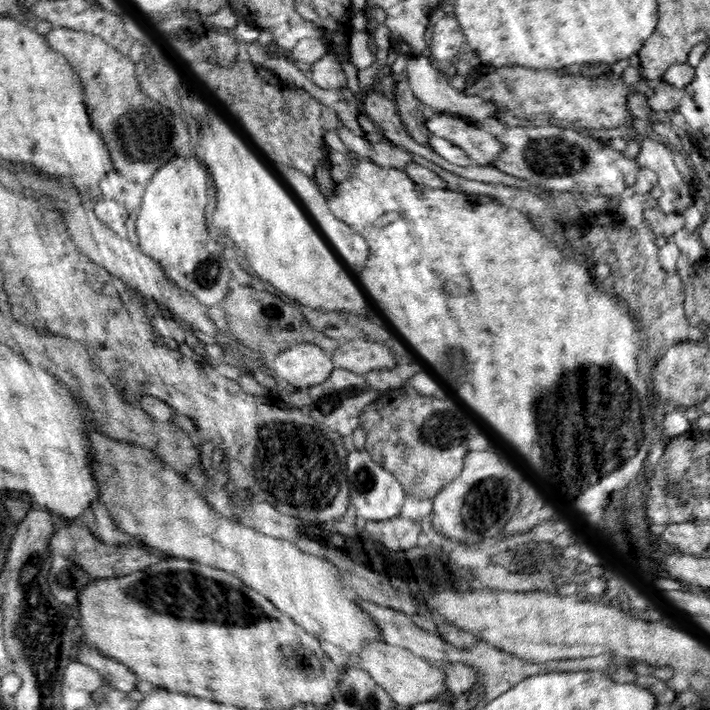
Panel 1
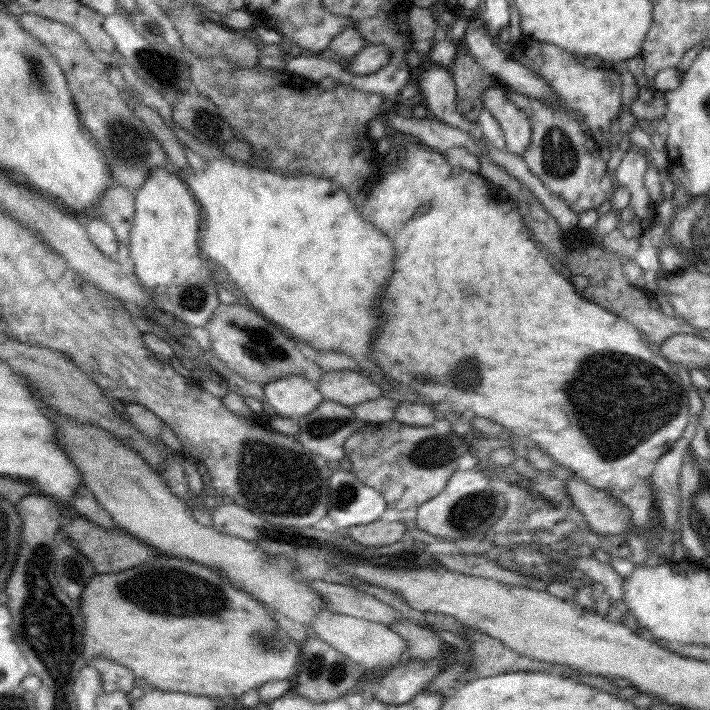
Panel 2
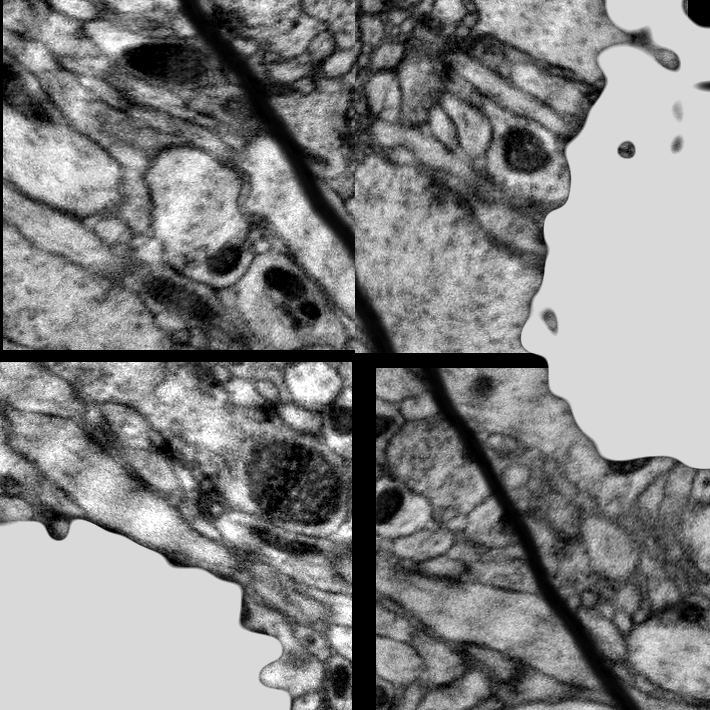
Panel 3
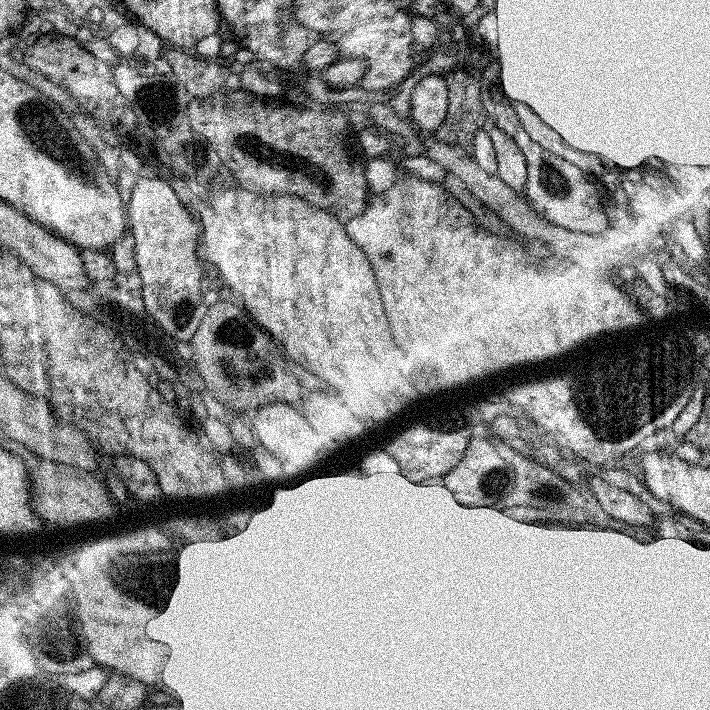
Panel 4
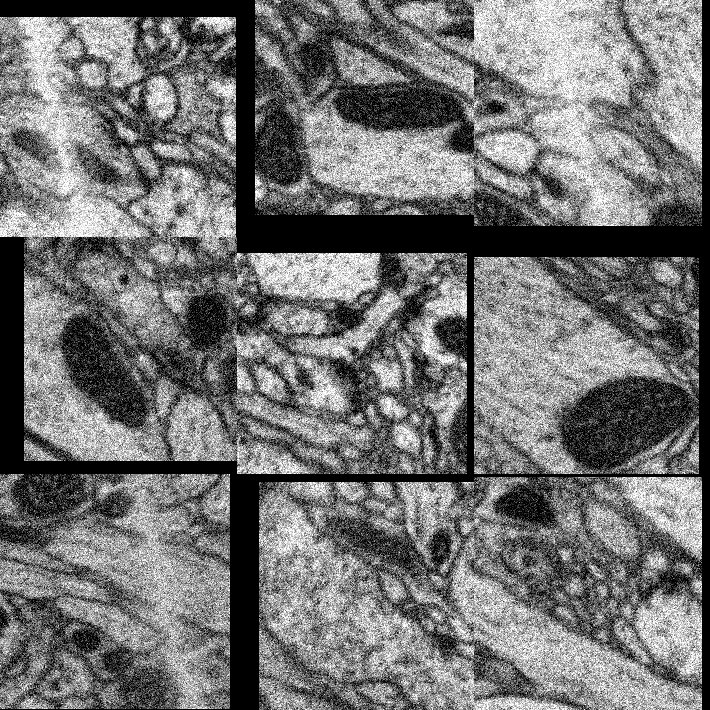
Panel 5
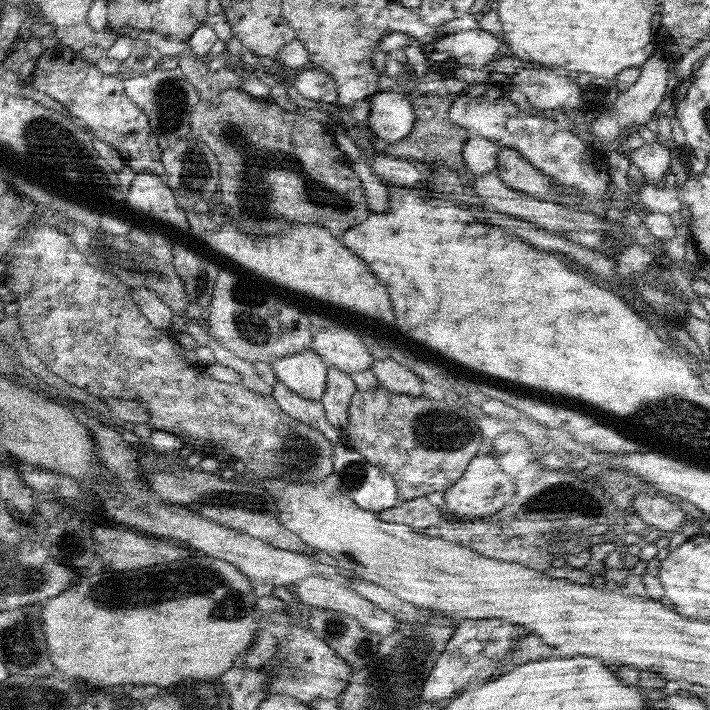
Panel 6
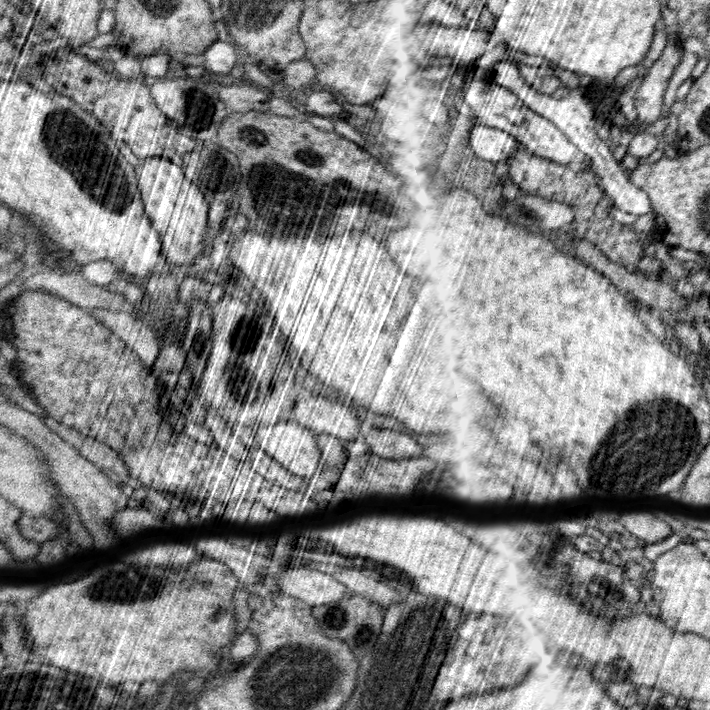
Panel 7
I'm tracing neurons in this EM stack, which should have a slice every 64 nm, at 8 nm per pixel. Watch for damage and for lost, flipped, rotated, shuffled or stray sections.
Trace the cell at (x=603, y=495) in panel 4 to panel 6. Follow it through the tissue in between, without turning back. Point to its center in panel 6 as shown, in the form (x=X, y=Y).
(x=664, y=515)

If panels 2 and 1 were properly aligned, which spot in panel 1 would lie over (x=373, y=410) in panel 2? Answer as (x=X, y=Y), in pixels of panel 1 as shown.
(x=383, y=378)

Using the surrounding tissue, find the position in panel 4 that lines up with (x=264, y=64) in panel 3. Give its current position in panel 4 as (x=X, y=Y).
(x=260, y=72)

